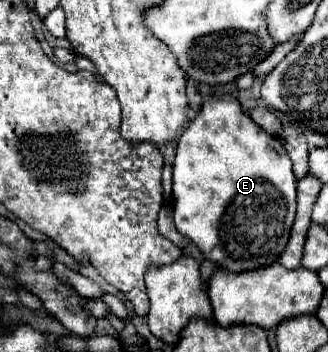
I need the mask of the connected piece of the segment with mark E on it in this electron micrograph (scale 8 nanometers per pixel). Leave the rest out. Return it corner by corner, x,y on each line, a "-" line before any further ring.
234,95
204,97
202,109
182,131
172,165
174,225
200,247
204,259
220,263
220,267
234,273
278,261
278,255
288,243
296,215
296,177
282,139
262,131

